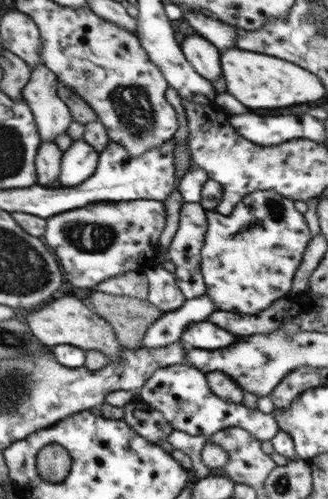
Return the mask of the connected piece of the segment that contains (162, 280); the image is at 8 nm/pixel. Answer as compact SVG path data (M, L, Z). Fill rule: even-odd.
M158 266L149 269L146 276L148 280L147 301L156 305L161 311L174 311L183 306L186 298L177 286L173 273Z

